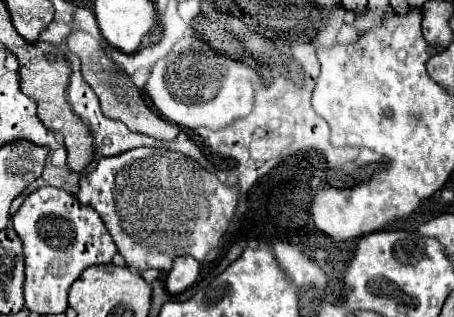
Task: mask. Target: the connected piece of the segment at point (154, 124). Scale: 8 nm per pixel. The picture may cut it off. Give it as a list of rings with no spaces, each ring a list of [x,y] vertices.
[[[71,32],[67,38],[67,46],[71,52],[75,52],[81,58],[83,78],[93,88],[97,98],[101,100],[101,110],[107,118],[121,120],[121,122],[125,122],[125,126],[129,126],[129,130],[147,134],[147,136],[157,138],[157,140],[175,140],[179,136],[181,128],[177,124],[163,120],[145,104],[141,92],[135,88],[131,78],[111,58],[107,58],[107,54],[97,38],[93,38],[89,32]]]

